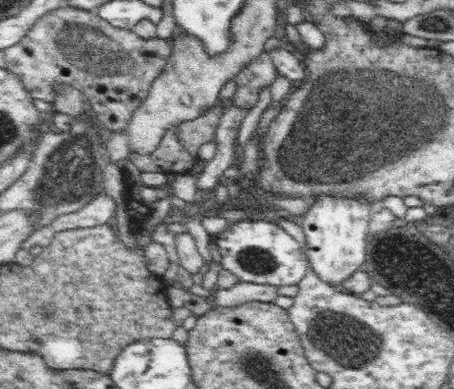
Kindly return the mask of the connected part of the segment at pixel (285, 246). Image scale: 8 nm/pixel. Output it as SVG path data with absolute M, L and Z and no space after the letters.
M269 219L228 221L222 231L211 237L211 247L218 263L234 275L239 283L267 284L274 286L297 285L306 275L309 265L298 241Z

